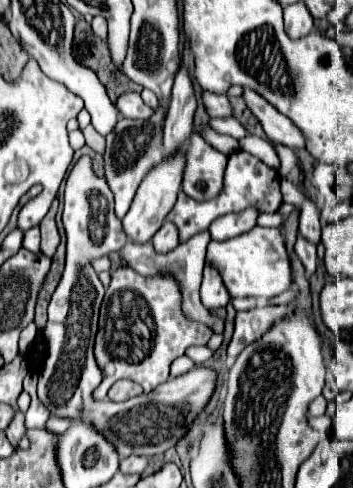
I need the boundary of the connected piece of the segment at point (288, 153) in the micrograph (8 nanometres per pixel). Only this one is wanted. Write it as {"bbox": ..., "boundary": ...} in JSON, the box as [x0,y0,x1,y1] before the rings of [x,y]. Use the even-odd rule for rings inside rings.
{"bbox":[276,146,298,178],"boundary":[[[276,146],[276,152],[278,152],[280,160],[282,160],[282,166],[280,166],[278,172],[280,172],[282,178],[286,178],[298,166],[298,158],[290,148],[284,148],[284,146]]]}

